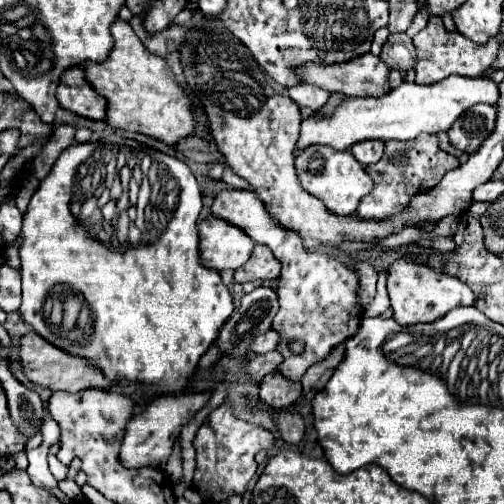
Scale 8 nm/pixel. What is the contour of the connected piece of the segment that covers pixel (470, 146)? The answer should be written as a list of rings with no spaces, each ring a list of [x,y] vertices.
[[[484,103],[474,105],[466,113],[462,113],[462,117],[458,117],[458,121],[448,129],[450,145],[466,153],[474,153],[478,145],[482,145],[482,141],[490,137],[494,125],[496,109]]]

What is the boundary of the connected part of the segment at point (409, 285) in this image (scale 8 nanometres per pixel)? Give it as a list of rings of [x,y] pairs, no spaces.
[[[408,255],[392,263],[388,271],[388,293],[390,293],[390,307],[394,311],[392,317],[400,325],[430,323],[430,321],[436,321],[438,317],[444,317],[448,311],[456,307],[476,305],[474,291],[466,287],[458,277],[452,277],[442,271],[434,271],[426,263],[418,263]]]

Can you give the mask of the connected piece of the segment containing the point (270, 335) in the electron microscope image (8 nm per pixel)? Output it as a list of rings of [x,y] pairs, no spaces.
[[[270,329],[264,335],[254,339],[254,343],[250,347],[250,353],[268,353],[268,351],[274,351],[278,347],[278,343],[280,343],[280,333]]]

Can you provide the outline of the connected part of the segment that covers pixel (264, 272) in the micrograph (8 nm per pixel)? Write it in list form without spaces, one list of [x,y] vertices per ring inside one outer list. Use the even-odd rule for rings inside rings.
[[[256,245],[250,259],[240,269],[234,271],[234,281],[246,283],[254,279],[276,279],[280,269],[282,265],[274,257],[274,253],[270,253],[266,245]]]

